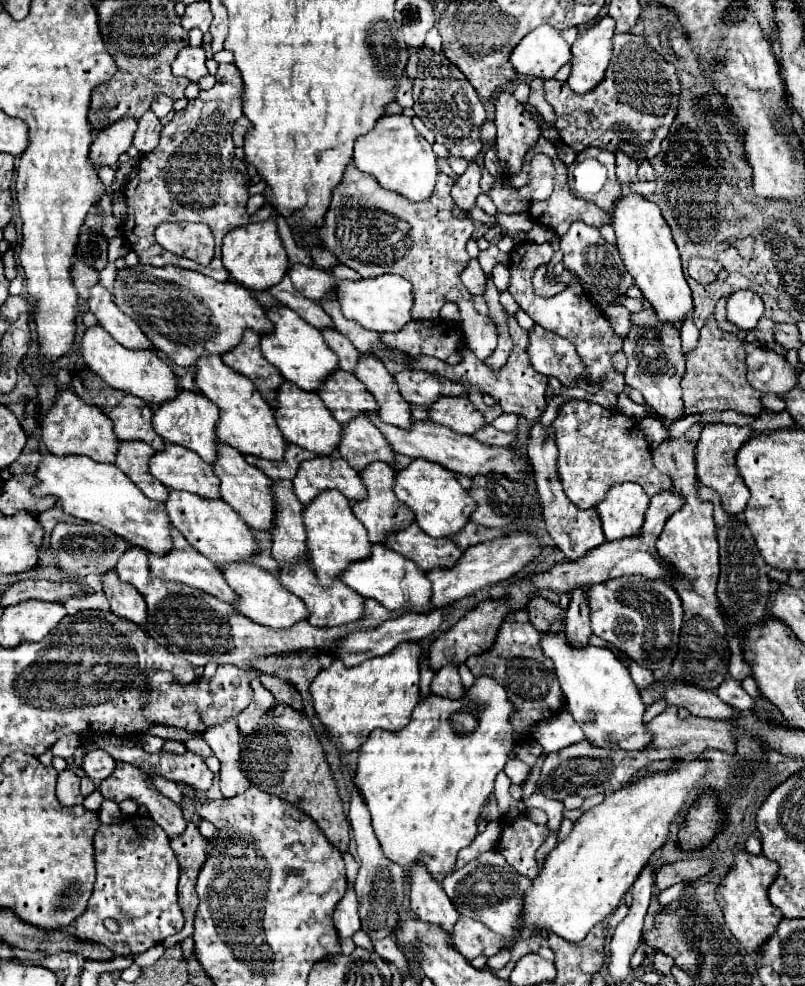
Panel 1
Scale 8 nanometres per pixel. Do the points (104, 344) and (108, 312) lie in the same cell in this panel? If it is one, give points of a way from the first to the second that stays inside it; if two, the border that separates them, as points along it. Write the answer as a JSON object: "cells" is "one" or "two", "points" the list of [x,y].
{"cells":"two","points":[[99,324],[120,345],[132,351],[152,350],[155,352]]}

